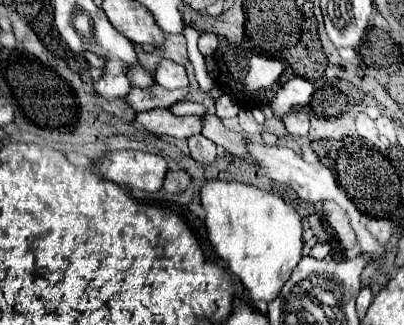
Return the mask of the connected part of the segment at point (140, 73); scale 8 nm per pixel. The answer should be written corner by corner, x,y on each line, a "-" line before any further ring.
133,67
129,71
129,79
133,81
135,87
149,87
149,85
153,85
153,77
151,77
151,73
145,67

